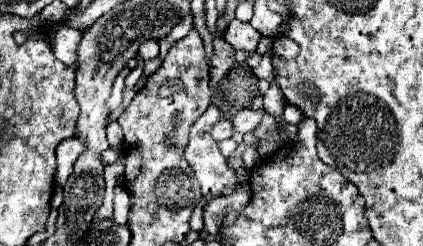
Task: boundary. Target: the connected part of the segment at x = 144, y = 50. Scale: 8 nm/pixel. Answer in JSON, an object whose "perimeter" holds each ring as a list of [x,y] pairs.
{"perimeter":[[[149,39],[141,44],[138,54],[144,61],[152,59],[159,54],[159,45],[157,41],[156,39]]]}

